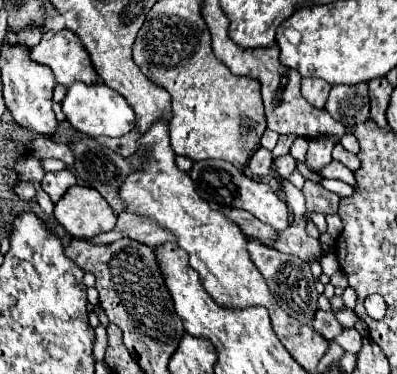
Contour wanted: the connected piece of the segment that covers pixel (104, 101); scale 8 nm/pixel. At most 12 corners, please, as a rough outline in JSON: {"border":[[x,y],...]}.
{"border":[[101,82],[67,90],[63,112],[87,136],[119,138],[135,114]]}

